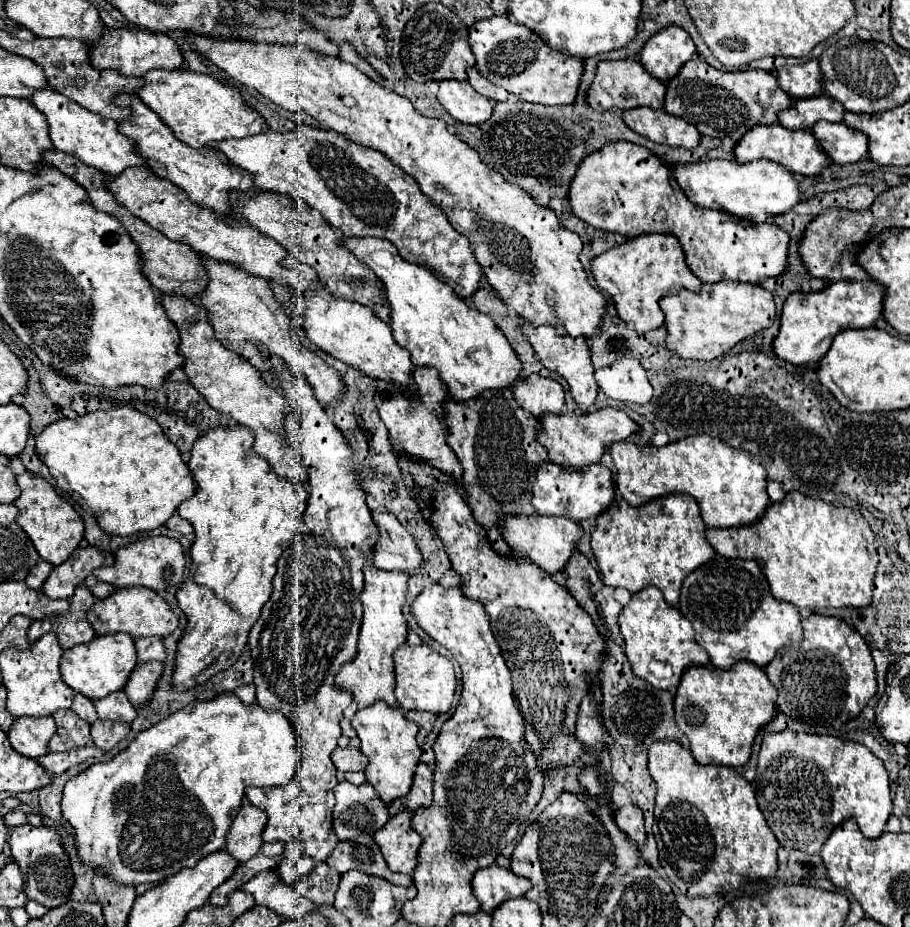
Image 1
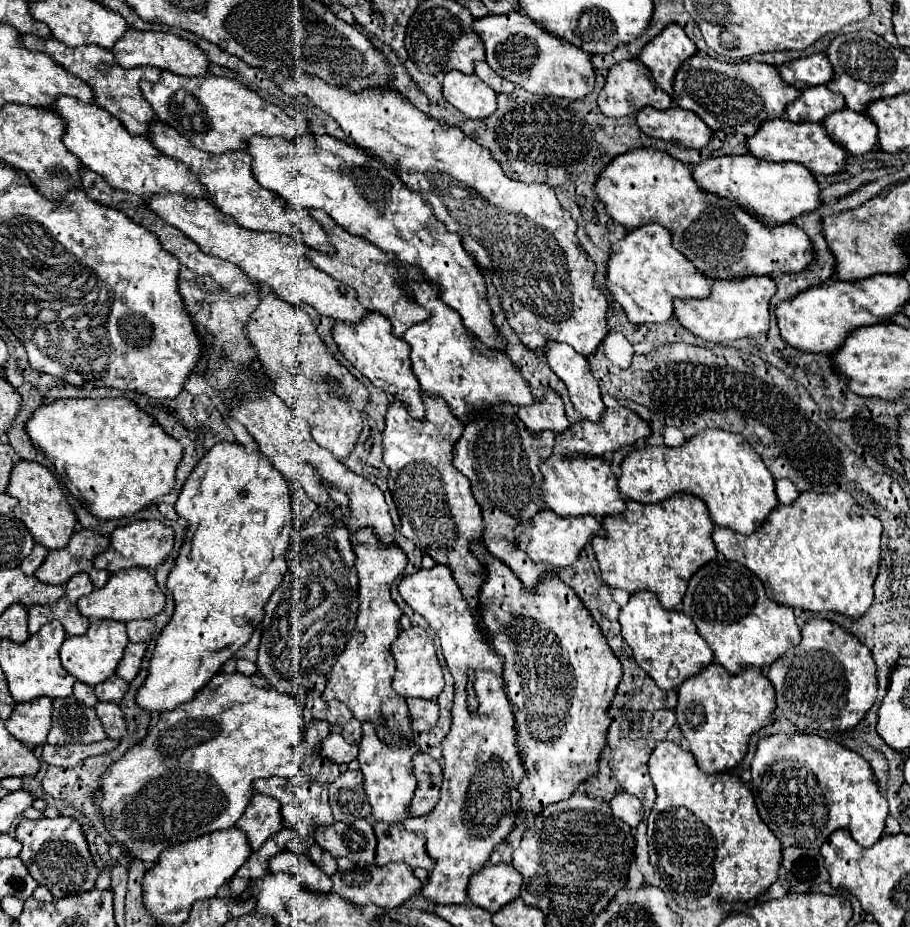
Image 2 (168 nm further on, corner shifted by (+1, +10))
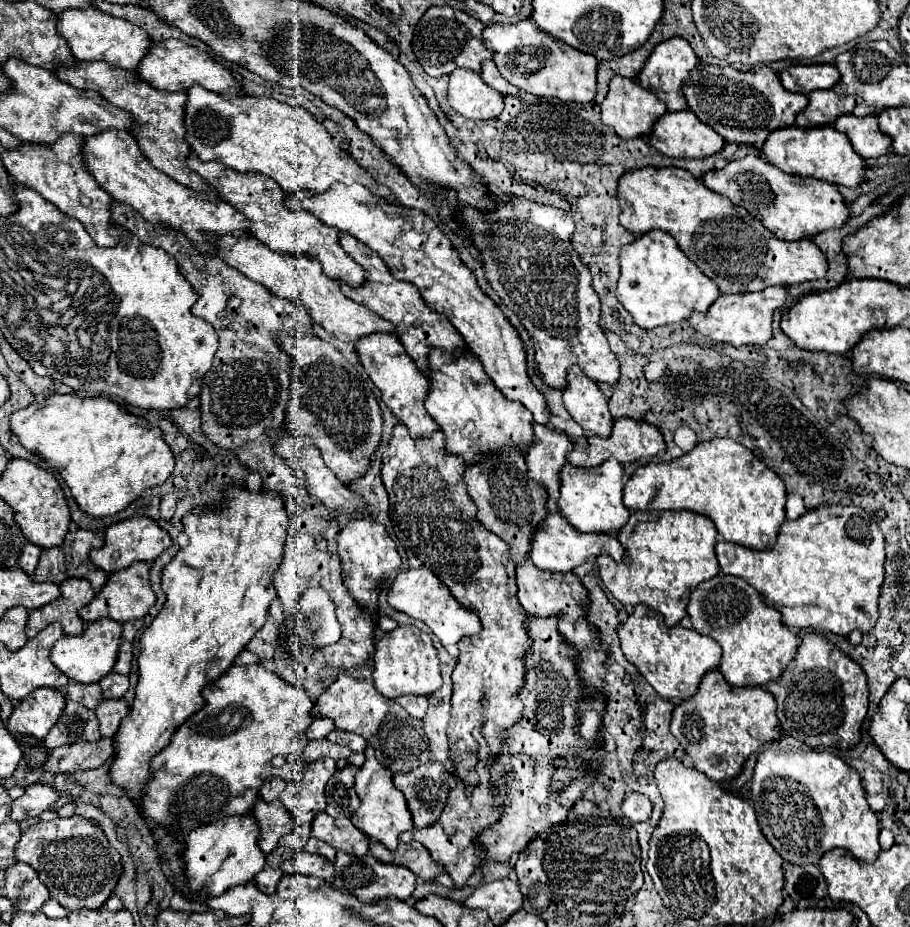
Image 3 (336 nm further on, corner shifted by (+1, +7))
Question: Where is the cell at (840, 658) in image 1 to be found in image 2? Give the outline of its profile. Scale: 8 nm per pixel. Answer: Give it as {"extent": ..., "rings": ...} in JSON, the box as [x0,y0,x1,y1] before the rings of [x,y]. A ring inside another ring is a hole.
{"extent":[768,617,878,735],"rings":[[[810,617],[804,623],[802,641],[770,665],[768,679],[776,689],[776,713],[794,723],[800,733],[822,735],[852,729],[874,705],[878,693],[870,649],[824,617]]]}

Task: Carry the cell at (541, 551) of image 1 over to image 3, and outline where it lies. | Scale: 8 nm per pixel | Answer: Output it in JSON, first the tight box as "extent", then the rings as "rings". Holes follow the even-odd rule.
{"extent":[530,514,626,572],"rings":[[[558,514],[546,516],[538,524],[534,540],[532,540],[532,550],[530,550],[530,558],[532,558],[534,566],[540,570],[550,570],[550,572],[572,572],[576,566],[580,566],[586,560],[596,558],[600,554],[608,554],[616,562],[620,562],[626,556],[626,550],[622,548],[620,540],[616,536],[576,532],[576,528],[572,528],[572,524],[568,524],[568,520],[560,518]]]}

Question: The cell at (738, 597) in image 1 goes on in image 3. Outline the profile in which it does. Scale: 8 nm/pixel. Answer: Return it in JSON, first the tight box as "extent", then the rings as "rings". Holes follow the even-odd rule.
{"extent":[688,572,798,686],"rings":[[[720,572],[698,584],[690,596],[688,616],[696,632],[714,638],[722,646],[720,672],[730,686],[762,686],[778,680],[796,656],[798,638],[780,622],[780,612],[768,608],[760,594],[742,578]]]}

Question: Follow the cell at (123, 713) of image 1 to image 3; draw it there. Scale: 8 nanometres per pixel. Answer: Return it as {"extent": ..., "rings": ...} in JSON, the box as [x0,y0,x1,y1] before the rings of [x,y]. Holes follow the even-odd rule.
{"extent":[100,672,128,698],"rings":[[[110,672],[108,676],[104,676],[104,680],[100,680],[100,686],[104,698],[122,698],[128,690],[128,676]]]}

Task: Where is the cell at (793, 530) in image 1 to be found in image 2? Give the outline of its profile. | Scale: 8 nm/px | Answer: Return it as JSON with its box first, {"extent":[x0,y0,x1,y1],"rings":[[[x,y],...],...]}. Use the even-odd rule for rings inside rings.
{"extent":[712,493,882,617],"rings":[[[800,493],[790,505],[778,505],[760,529],[750,535],[740,535],[728,527],[716,527],[712,539],[716,549],[730,561],[738,561],[754,571],[776,603],[800,607],[806,611],[836,611],[850,617],[860,617],[872,605],[874,579],[880,565],[880,535],[882,523],[868,513],[850,493]]]}

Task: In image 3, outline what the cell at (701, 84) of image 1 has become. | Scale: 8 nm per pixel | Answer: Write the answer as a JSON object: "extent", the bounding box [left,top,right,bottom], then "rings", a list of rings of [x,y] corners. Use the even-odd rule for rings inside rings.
{"extent":[684,62,808,146],"rings":[[[700,62],[684,82],[684,96],[688,108],[700,118],[700,122],[714,128],[726,142],[750,146],[762,146],[768,134],[776,128],[794,126],[800,110],[808,106],[804,94],[788,92],[780,84],[778,74],[766,66],[740,72],[730,66],[722,68]]]}

